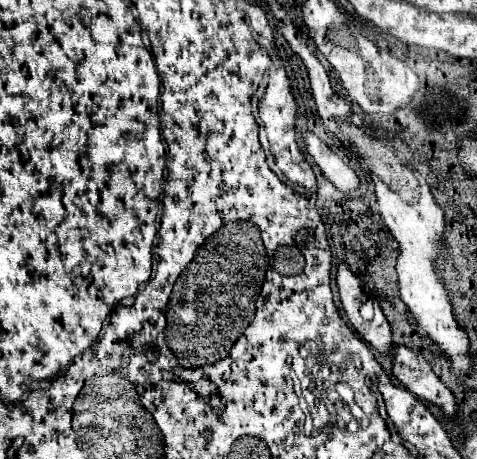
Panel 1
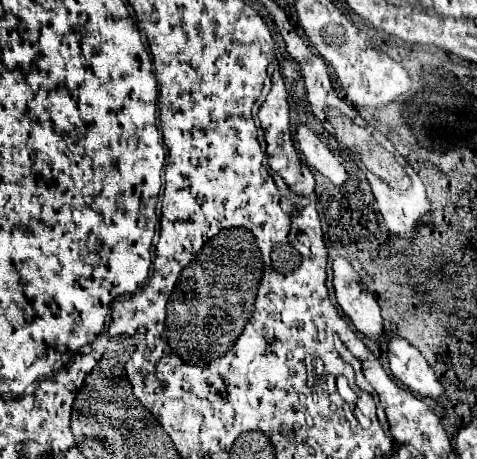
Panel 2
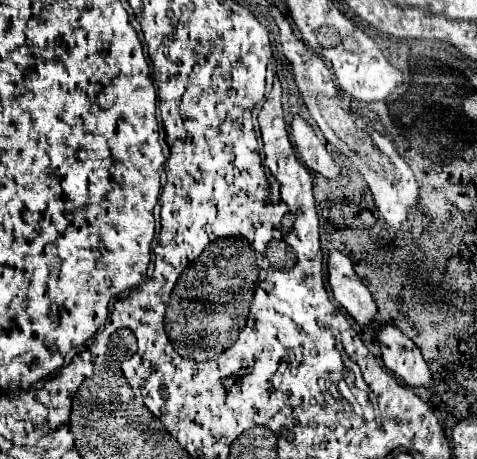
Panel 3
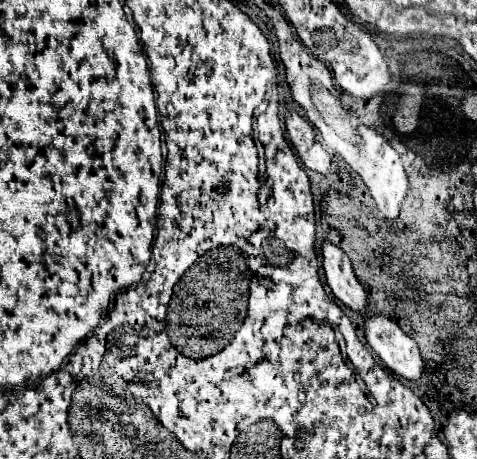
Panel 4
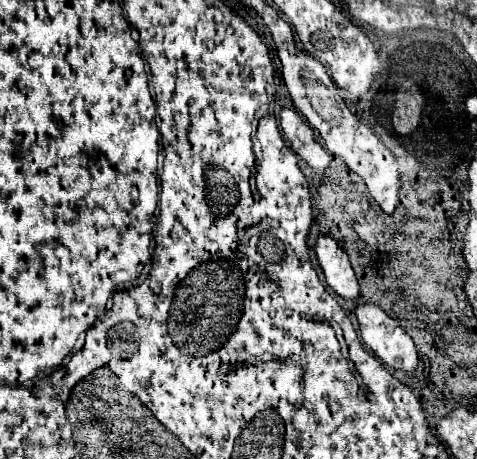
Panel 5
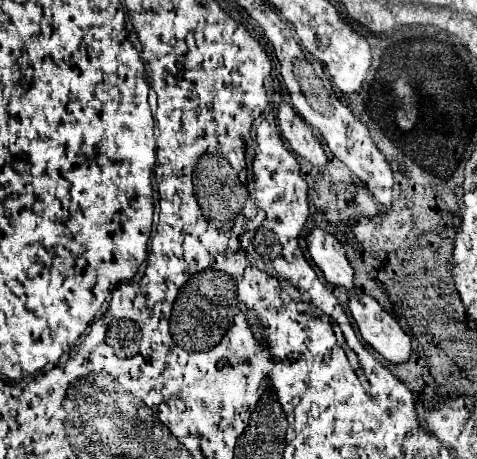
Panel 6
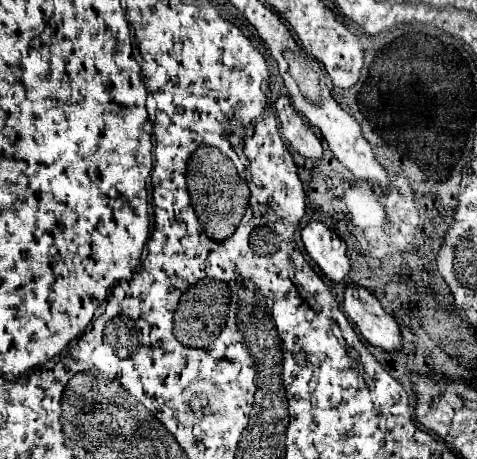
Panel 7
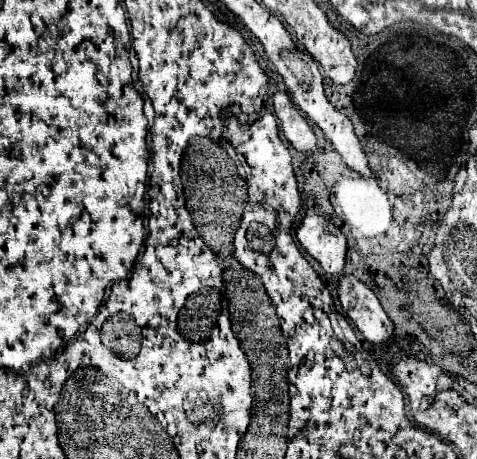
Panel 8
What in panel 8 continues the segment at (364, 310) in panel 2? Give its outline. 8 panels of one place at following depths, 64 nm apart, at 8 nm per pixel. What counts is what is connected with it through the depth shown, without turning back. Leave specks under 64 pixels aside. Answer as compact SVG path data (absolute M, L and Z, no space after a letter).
M312 214L300 222L296 236L298 242L304 246L304 250L316 262L320 262L326 274L330 276L344 274L347 242L338 227Z

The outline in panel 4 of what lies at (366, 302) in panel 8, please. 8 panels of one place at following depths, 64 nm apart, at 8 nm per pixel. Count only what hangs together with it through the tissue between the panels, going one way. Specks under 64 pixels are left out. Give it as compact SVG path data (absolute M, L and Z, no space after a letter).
M370 316L364 324L366 340L380 356L386 368L406 380L420 380L424 374L424 362L420 358L418 344L400 330L400 326L386 316Z

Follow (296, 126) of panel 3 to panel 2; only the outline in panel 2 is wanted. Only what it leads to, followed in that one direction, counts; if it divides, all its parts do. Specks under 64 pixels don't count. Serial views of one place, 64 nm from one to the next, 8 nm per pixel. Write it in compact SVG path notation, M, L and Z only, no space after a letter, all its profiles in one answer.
M300 124L296 128L296 140L298 140L298 150L304 154L306 164L314 166L336 186L344 186L350 182L348 170L338 162L338 158L330 152L330 148L308 126Z

